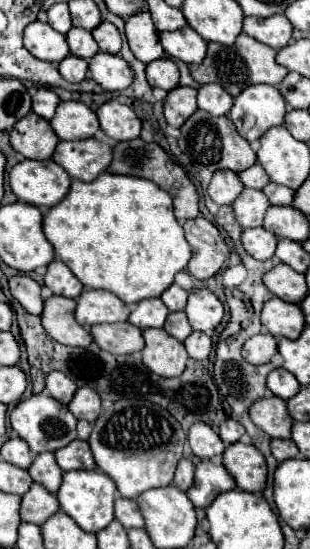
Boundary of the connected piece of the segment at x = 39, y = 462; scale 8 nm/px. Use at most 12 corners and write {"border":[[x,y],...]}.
{"border":[[53,453],[37,455],[27,471],[49,493],[61,485]]}

